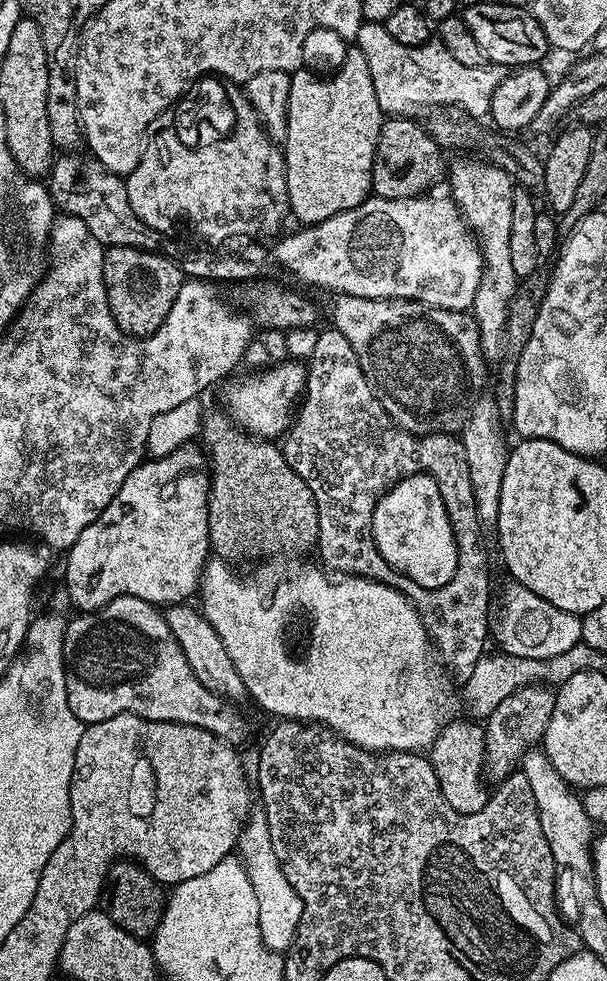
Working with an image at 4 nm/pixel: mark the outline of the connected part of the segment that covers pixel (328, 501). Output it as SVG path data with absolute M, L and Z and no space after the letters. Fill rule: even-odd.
M335 330L321 331L317 338L317 345L314 346L314 352L311 359L306 364L306 387L302 393L302 403L299 405L298 411L295 413L292 426L286 433L286 439L282 444L282 451L286 462L294 470L294 474L298 474L306 482L306 486L310 486L310 490L314 494L314 502L318 506L318 522L320 523L320 539L318 541L318 552L320 548L320 556L323 567L331 570L336 574L347 574L350 576L365 576L368 580L381 580L383 584L389 584L391 588L396 588L399 592L404 593L409 600L416 606L416 613L422 618L424 629L428 631L431 643L440 647L440 656L457 672L461 678L467 678L475 664L480 660L481 656L485 655L484 639L489 639L490 636L490 612L488 616L488 556L484 553L484 544L480 540L476 540L482 533L482 525L478 518L478 512L474 506L474 490L470 490L470 466L466 462L466 450L462 446L462 442L455 435L439 432L438 434L430 434L429 436L414 436L410 432L404 432L393 424L390 417L386 414L386 410L382 410L382 402L378 402L378 398L372 392L372 387L366 382L366 378L362 374L362 366L358 366L358 358L354 354L354 350L350 346L350 342ZM424 473L432 476L441 491L443 492L446 514L449 515L450 526L453 528L453 534L456 536L457 544L457 569L454 571L454 576L450 582L438 589L424 589L420 585L416 585L414 581L409 580L407 576L401 575L391 565L384 560L382 554L379 553L378 546L375 545L375 540L372 537L372 515L374 514L375 506L379 502L381 496L387 490L400 480L407 478L410 475L418 475Z

